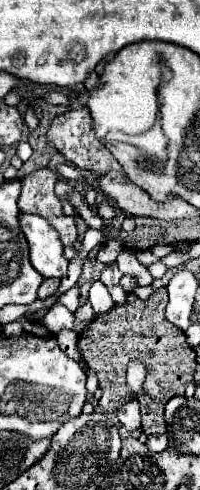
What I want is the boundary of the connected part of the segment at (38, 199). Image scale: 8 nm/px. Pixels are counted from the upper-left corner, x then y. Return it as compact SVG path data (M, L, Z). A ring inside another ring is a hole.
M39 169L23 179L19 195L19 209L23 213L35 213L45 217L59 233L65 247L77 247L77 229L73 217L63 213L63 205L53 191L57 173L51 169Z

